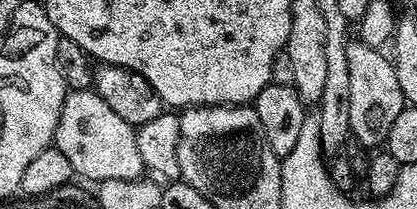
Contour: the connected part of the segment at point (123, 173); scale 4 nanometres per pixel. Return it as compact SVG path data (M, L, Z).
M93 89L71 90L60 108L60 120L52 143L57 150L64 152L70 161L75 175L87 178L91 184L104 180L132 179L143 177L144 167L140 160L140 150L136 148L135 127L128 125L102 97Z

